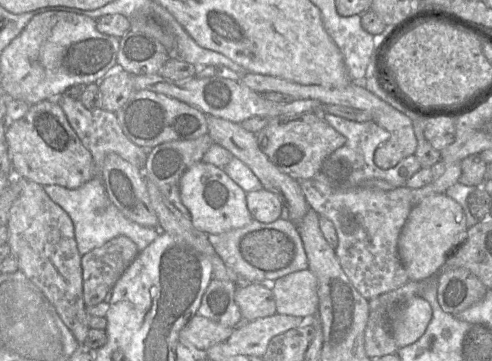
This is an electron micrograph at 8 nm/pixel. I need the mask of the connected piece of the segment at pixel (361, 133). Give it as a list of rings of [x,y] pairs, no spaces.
[[[321,114],[336,131],[346,137],[344,146],[331,153],[323,162],[320,171],[312,178],[337,190],[348,190],[363,186],[371,180],[384,180],[394,188],[405,186],[407,181],[420,170],[421,164],[415,154],[401,160],[395,167],[382,169],[374,162],[376,149],[390,138],[390,133],[374,121],[355,122],[332,114]]]

